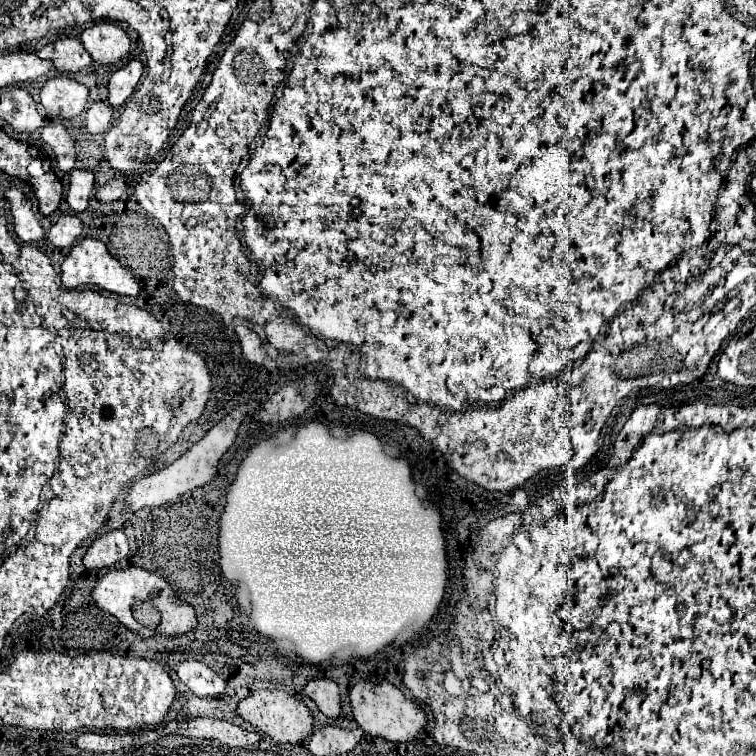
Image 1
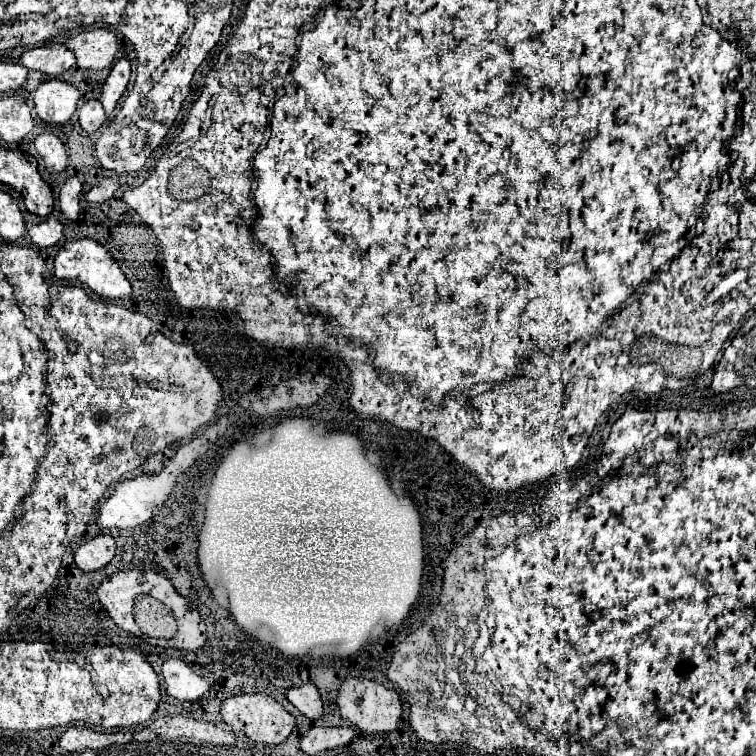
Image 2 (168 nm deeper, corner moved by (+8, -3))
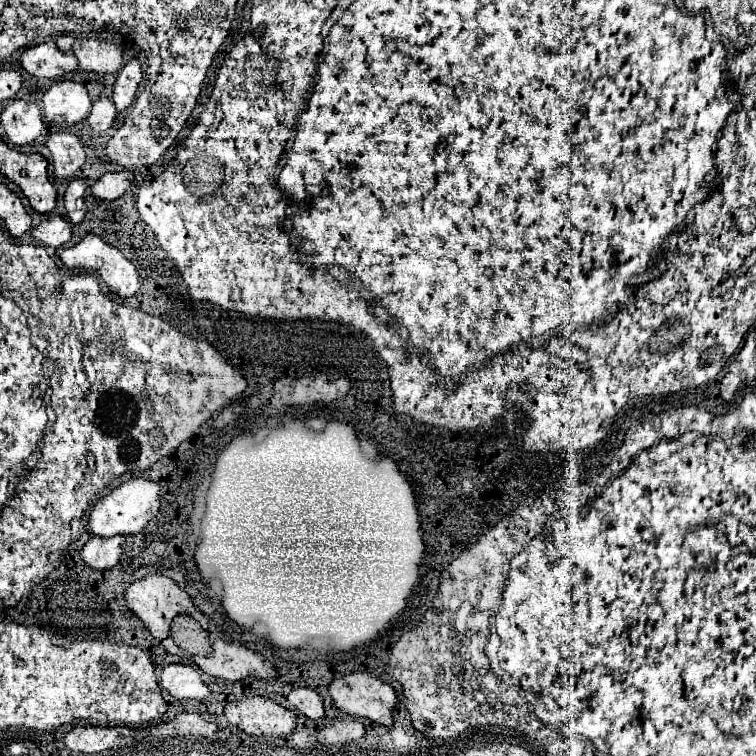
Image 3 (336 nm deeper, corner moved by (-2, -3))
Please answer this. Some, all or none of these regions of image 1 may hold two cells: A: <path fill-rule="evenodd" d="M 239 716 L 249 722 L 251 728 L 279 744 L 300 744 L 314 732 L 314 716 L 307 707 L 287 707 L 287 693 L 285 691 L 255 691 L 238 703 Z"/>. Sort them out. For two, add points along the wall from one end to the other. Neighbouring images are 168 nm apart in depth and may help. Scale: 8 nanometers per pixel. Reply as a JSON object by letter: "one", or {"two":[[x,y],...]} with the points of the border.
{"A":"one"}

